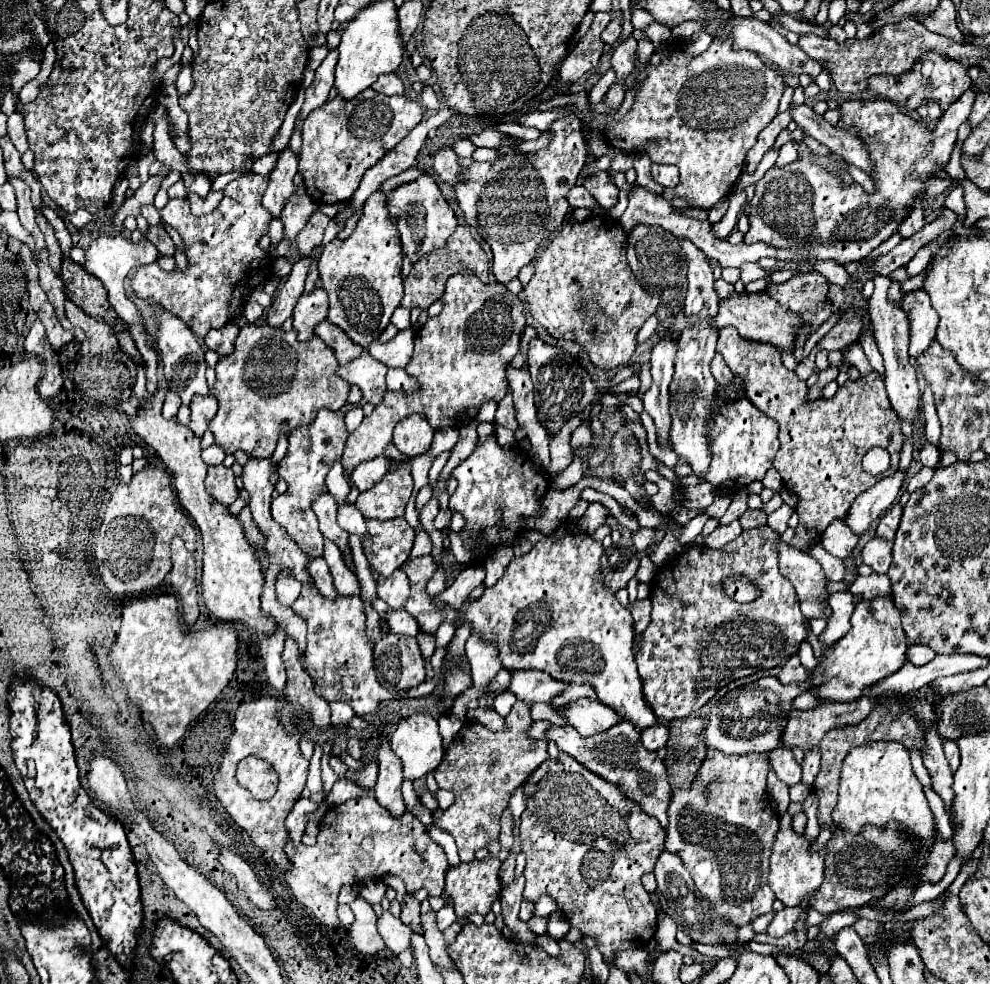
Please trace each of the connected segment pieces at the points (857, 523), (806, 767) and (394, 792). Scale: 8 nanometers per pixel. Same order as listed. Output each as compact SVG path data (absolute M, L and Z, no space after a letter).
M896 471L890 477L880 479L876 485L872 485L868 491L858 495L850 507L850 511L844 517L844 523L852 529L854 535L862 535L868 531L870 523L876 521L884 511L894 503L898 497L898 491L902 487L904 473Z
M818 749L806 751L804 763L802 763L802 783L804 783L804 787L808 791L812 791L812 785L814 785L814 779L818 775L818 769L820 769L820 753L818 753Z
M380 743L378 749L378 781L374 787L376 799L380 805L384 805L392 817L402 817L406 813L404 801L402 801L402 781L404 781L404 771L400 759L392 753L388 743Z

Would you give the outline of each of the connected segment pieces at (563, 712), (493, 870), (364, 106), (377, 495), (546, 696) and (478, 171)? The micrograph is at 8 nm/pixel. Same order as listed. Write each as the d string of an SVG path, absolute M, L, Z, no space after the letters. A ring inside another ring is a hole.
M576 699L562 707L554 707L552 703L548 703L548 705L552 707L552 711L558 717L566 719L572 727L576 727L576 731L580 731L582 737L600 733L620 721L620 715L616 715L608 705L604 705L600 701Z
M486 857L484 861L474 859L472 863L448 867L444 891L454 899L454 911L458 919L472 913L490 913L500 891L498 869L498 857Z
M374 89L362 91L352 103L344 103L340 97L324 103L324 107L314 109L302 127L302 153L300 153L300 173L304 177L304 185L308 195L316 203L342 203L352 197L358 189L360 179L368 167L372 167L386 151L394 149L420 121L424 113L422 107L402 95L382 95Z
M404 463L384 475L380 483L358 495L356 507L366 519L394 519L404 515L404 507L412 495L410 467Z
M516 671L512 673L512 683L510 691L526 703L536 703L536 701L552 701L556 695L560 695L568 683L552 679L544 671Z
M576 115L554 121L550 131L554 137L546 149L536 153L520 153L504 145L498 149L498 161L472 163L464 169L464 179L468 181L454 187L466 221L474 225L492 247L492 273L500 283L514 279L564 223L570 207L566 193L576 185L578 173L586 161L588 149L580 133L580 119ZM526 213L538 213L540 217L528 217Z

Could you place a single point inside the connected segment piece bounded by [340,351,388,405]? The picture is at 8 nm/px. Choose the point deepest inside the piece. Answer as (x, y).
(366, 372)

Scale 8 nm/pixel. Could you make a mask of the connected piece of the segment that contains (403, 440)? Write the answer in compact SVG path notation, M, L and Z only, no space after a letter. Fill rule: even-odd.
M410 415L408 419L402 419L394 427L394 439L392 443L396 449L408 457L416 457L424 453L434 437L434 429L430 423L424 419L424 415Z

